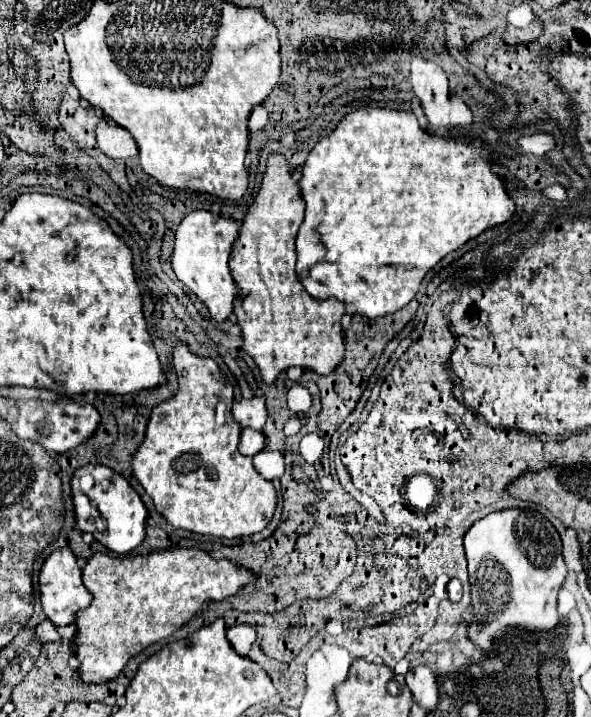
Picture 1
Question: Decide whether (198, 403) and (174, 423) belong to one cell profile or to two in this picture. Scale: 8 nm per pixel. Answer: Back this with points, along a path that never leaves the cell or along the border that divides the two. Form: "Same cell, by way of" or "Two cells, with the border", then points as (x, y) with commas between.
Same cell, by way of (184, 411)

